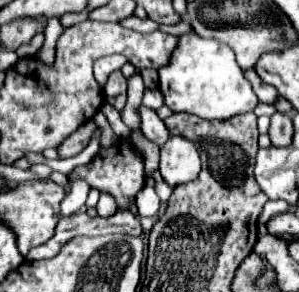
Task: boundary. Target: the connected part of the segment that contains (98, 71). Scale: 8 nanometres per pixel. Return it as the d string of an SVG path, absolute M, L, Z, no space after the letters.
M110 55L110 57L104 57L104 59L98 59L94 63L94 75L98 79L100 85L104 85L112 71L121 69L122 65L126 63L126 57L122 55Z

